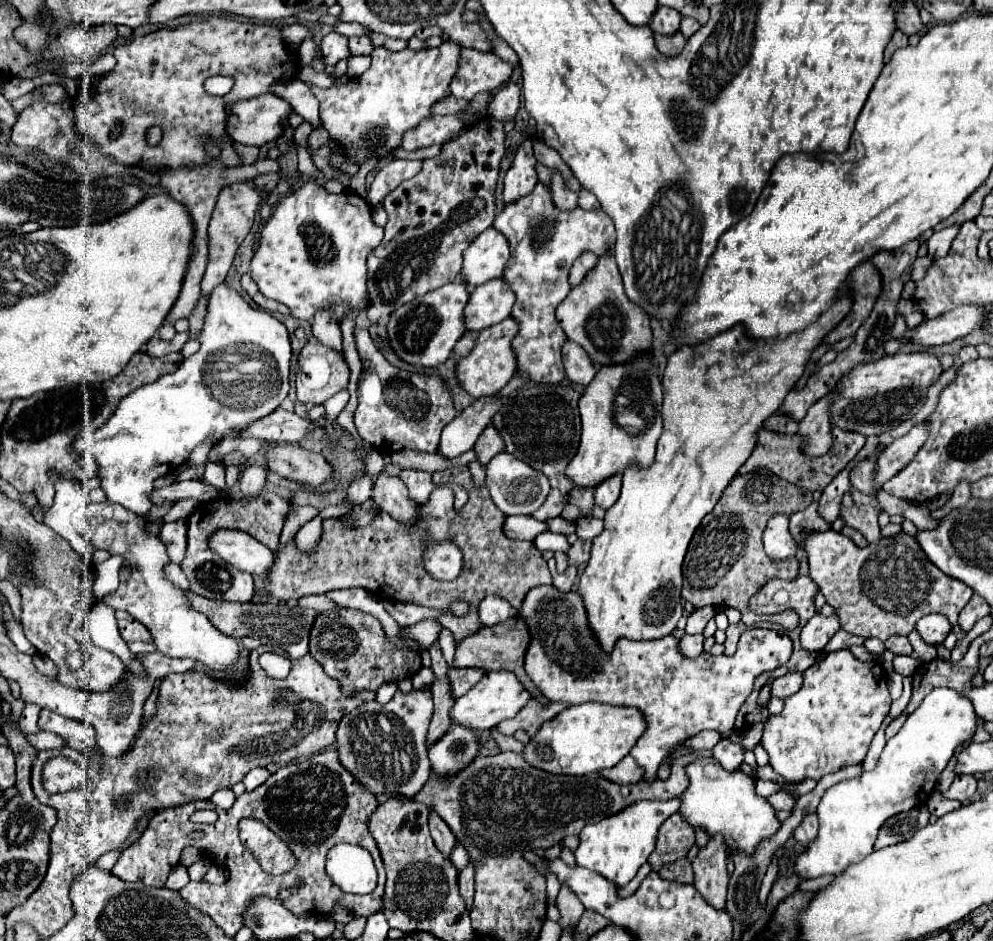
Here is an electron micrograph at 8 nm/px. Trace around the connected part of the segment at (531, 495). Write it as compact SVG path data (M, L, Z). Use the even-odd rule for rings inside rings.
M501 452L499 456L491 458L491 462L485 466L485 472L487 472L487 490L491 492L491 498L497 504L497 508L505 514L533 514L549 494L547 476L543 472L533 470L525 462L511 458L511 454L507 452Z

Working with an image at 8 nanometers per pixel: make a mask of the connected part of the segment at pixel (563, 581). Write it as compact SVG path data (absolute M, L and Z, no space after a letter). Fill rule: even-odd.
M551 558L551 560L549 560L549 570L551 570L551 574L553 574L553 584L555 584L557 588L561 588L561 592L573 588L573 582L575 582L575 576L577 576L577 566L571 564L563 574L557 574L557 570L555 570L555 560Z

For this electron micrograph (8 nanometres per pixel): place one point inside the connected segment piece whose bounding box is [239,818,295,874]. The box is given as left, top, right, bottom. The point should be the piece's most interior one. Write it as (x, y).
(275, 857)

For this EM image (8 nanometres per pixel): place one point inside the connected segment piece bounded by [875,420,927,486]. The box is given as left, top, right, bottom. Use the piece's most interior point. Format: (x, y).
(895, 456)

